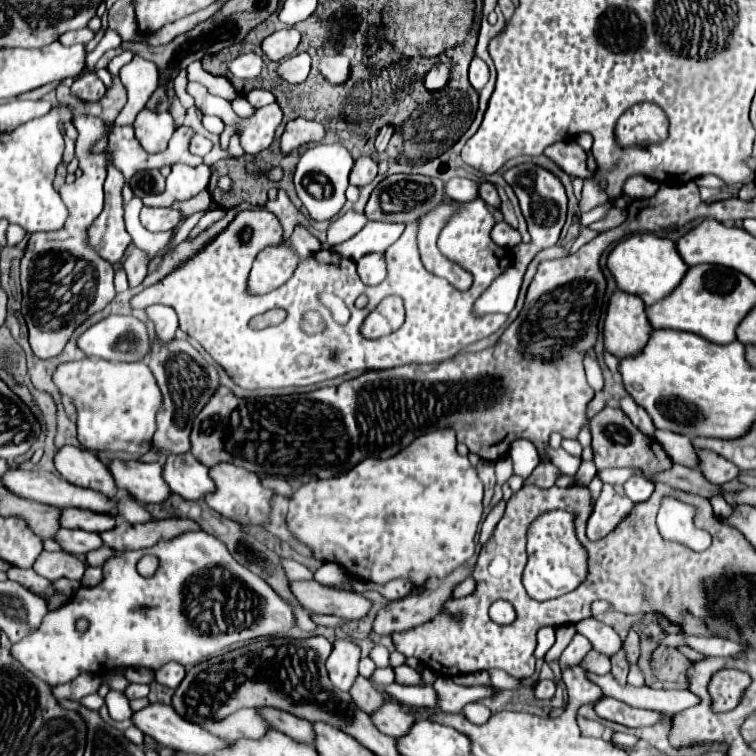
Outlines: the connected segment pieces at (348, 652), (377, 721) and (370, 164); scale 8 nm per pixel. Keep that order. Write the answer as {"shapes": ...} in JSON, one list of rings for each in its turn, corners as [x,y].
{"shapes":[[[[334,640],[334,650],[326,662],[328,676],[332,684],[344,692],[350,690],[352,682],[358,676],[358,660],[360,660],[360,646],[354,640]]],[[[388,700],[380,706],[380,710],[374,710],[370,714],[370,720],[382,734],[388,734],[392,738],[400,738],[408,732],[408,726],[412,726],[412,722],[416,718],[408,716],[398,702]]],[[[362,156],[356,160],[352,172],[350,172],[350,184],[362,188],[366,184],[370,184],[378,174],[378,164],[370,158],[370,156]]]]}

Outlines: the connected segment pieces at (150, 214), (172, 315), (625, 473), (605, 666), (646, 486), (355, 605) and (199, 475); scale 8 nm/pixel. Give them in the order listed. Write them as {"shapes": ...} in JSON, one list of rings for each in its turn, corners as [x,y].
{"shapes":[[[[142,208],[140,220],[146,230],[150,232],[162,232],[172,230],[180,222],[180,212],[174,208]]],[[[150,306],[146,312],[148,312],[148,316],[152,318],[152,322],[156,326],[156,334],[164,342],[172,340],[174,332],[178,328],[178,316],[176,316],[176,312],[172,308],[168,308],[168,306]]],[[[602,470],[602,472],[600,472],[600,478],[602,478],[602,482],[606,482],[606,484],[622,486],[632,474],[640,474],[640,472],[638,472],[638,470]]],[[[592,650],[586,658],[586,670],[594,672],[594,674],[604,674],[604,672],[610,672],[610,658]]],[[[634,476],[626,484],[626,496],[632,502],[644,502],[654,492],[654,482],[648,482],[644,476]]],[[[314,580],[290,582],[288,588],[306,610],[316,612],[316,614],[332,614],[342,620],[362,618],[368,614],[372,606],[370,600],[366,600],[362,594],[332,590]]],[[[190,452],[168,454],[162,474],[168,488],[186,500],[200,500],[214,490],[214,482],[208,478],[208,468]]]]}

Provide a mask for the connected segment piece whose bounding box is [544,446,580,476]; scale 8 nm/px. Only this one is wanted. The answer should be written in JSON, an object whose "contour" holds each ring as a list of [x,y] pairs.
{"contour":[[[546,446],[546,448],[544,448],[544,456],[546,456],[554,466],[558,466],[564,474],[568,474],[568,476],[574,476],[574,474],[578,472],[580,458],[564,452],[562,448],[556,448],[556,450],[554,450],[552,446]]]}

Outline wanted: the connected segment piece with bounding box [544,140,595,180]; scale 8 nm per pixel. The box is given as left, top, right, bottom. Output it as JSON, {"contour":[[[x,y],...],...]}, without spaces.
{"contour":[[[564,140],[564,142],[556,142],[552,146],[548,146],[544,150],[544,154],[548,158],[552,158],[566,174],[570,176],[578,176],[582,179],[591,179],[595,171],[590,171],[586,166],[586,158],[584,158],[584,150],[574,142],[574,140]]]}

